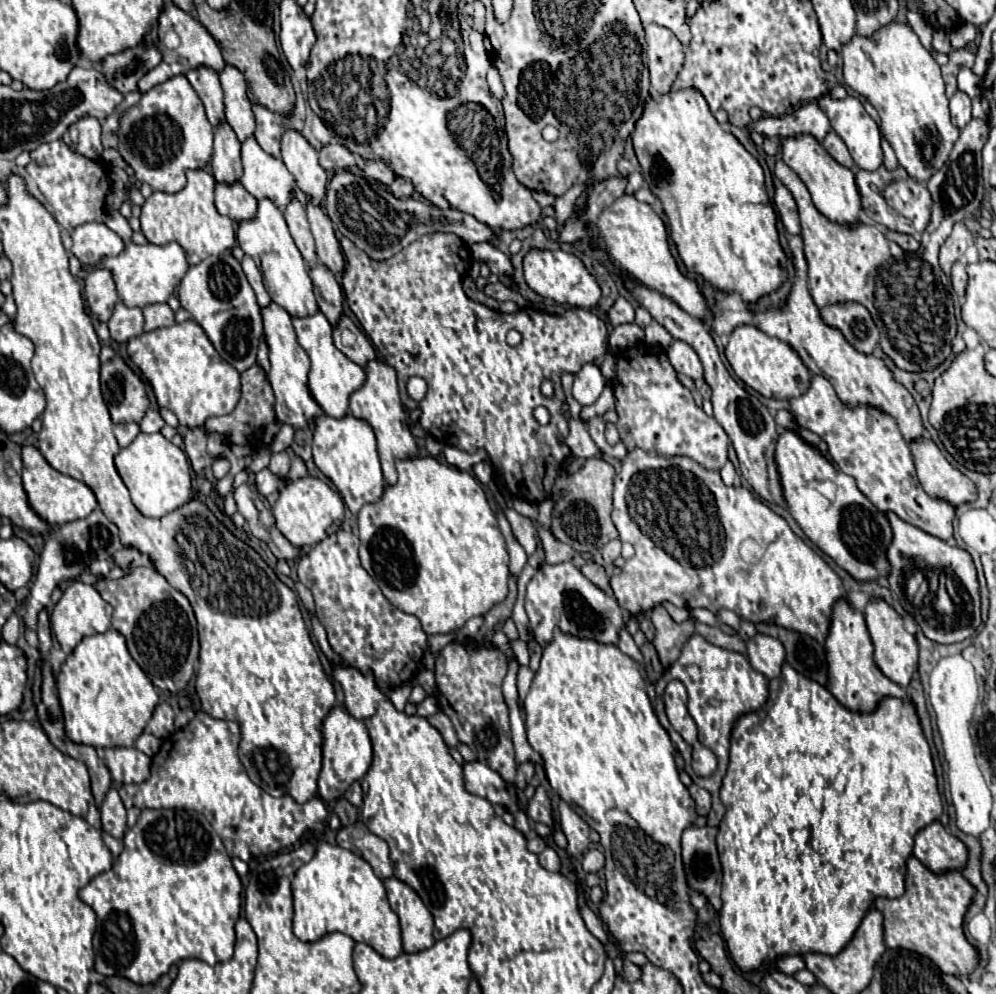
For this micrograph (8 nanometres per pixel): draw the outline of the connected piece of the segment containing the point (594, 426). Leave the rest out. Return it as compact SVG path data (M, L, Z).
M596 415L596 417L588 419L588 421L586 421L586 425L588 425L590 437L594 439L594 443L596 443L602 451L610 453L610 445L608 445L608 443L606 443L606 439L604 439L604 427L606 427L606 423L602 421L602 415Z

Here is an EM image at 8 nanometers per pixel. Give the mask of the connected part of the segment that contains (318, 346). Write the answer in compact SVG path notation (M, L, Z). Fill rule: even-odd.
M322 313L304 319L292 319L292 323L298 335L298 343L304 347L304 351L310 357L308 387L312 397L318 401L324 413L330 413L330 417L346 417L346 413L350 411L350 393L354 393L354 389L358 389L358 385L366 381L364 369L352 363L342 351L336 349L332 341L332 327Z

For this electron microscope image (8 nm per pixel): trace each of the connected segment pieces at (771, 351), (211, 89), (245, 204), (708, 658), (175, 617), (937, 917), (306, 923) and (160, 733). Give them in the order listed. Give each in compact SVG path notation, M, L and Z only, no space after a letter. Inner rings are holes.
M750 325L736 327L730 333L724 355L726 355L728 363L732 365L734 373L748 387L752 387L754 391L758 391L764 397L792 399L792 397L800 397L810 387L810 371L806 369L806 365L802 363L798 353L790 345L782 343L780 339L768 337L766 333L762 333L756 327L750 327Z
M196 69L190 71L188 75L190 85L196 89L196 93L200 95L204 107L206 107L206 115L210 125L218 125L218 121L224 121L224 101L222 101L222 85L218 81L218 75L212 69Z
M216 183L216 209L220 215L226 215L234 223L238 223L244 221L246 217L254 217L258 203L242 187L242 183L234 183L234 185Z
M692 635L688 639L688 643L684 645L680 657L664 671L664 675L656 683L656 701L654 701L656 715L658 715L660 723L664 725L664 729L668 731L670 739L674 741L678 753L682 755L684 771L692 777L692 781L698 787L704 787L712 795L712 809L708 813L708 823L712 827L718 827L722 817L724 817L724 813L726 813L726 809L724 809L724 805L720 801L720 787L722 787L722 777L726 775L726 769L728 769L728 751L730 751L732 729L734 729L738 717L762 709L762 705L766 701L768 701L768 681L766 681L766 677L762 673L758 673L744 655L734 653L734 651L726 651L722 647L716 647L716 645L708 643L708 641L704 641L700 635ZM672 679L682 681L686 691L688 691L688 713L692 715L692 719L698 725L700 743L704 747L708 747L718 757L718 769L710 777L700 777L700 775L694 773L694 769L690 765L692 747L686 741L682 741L682 737L672 729L672 725L668 723L668 717L664 713L664 703L662 703L660 695L662 695L664 687L666 687L666 683L672 681Z
M136 567L132 575L118 581L98 581L94 587L102 599L114 607L112 627L126 637L130 655L152 679L152 683L172 693L184 687L194 675L194 663L198 661L200 649L198 625L188 599L170 587L170 583L156 569L148 567Z
M916 857L908 859L906 893L898 899L876 899L874 907L884 915L884 941L890 949L910 949L930 957L934 965L954 977L968 977L980 963L980 953L964 935L964 915L972 905L976 887L960 873L934 875Z
M318 841L314 859L304 863L292 879L292 895L294 935L300 941L314 943L328 933L344 933L356 943L370 945L386 959L394 959L402 953L398 917L388 905L384 883L360 855L326 841Z
M160 703L154 709L154 715L148 721L144 731L152 733L156 737L168 737L170 733L174 733L174 711L172 711L172 707L168 703Z

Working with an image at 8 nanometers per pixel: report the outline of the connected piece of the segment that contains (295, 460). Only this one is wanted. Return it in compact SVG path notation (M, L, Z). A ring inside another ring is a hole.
M288 449L288 453L290 453L290 457L292 457L292 465L290 465L290 475L292 475L294 479L300 479L300 477L308 475L308 473L306 473L306 465L304 465L304 461L302 461L300 457L296 457L296 455L292 453L292 449Z

